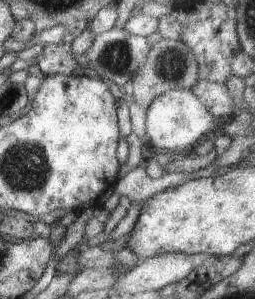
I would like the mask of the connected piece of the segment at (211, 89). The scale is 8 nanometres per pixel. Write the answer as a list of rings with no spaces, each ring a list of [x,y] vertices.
[[[198,81],[197,84],[191,88],[191,94],[195,94],[195,96],[203,102],[203,106],[207,106],[207,110],[218,119],[233,117],[235,100],[231,98],[226,83],[219,84]]]

